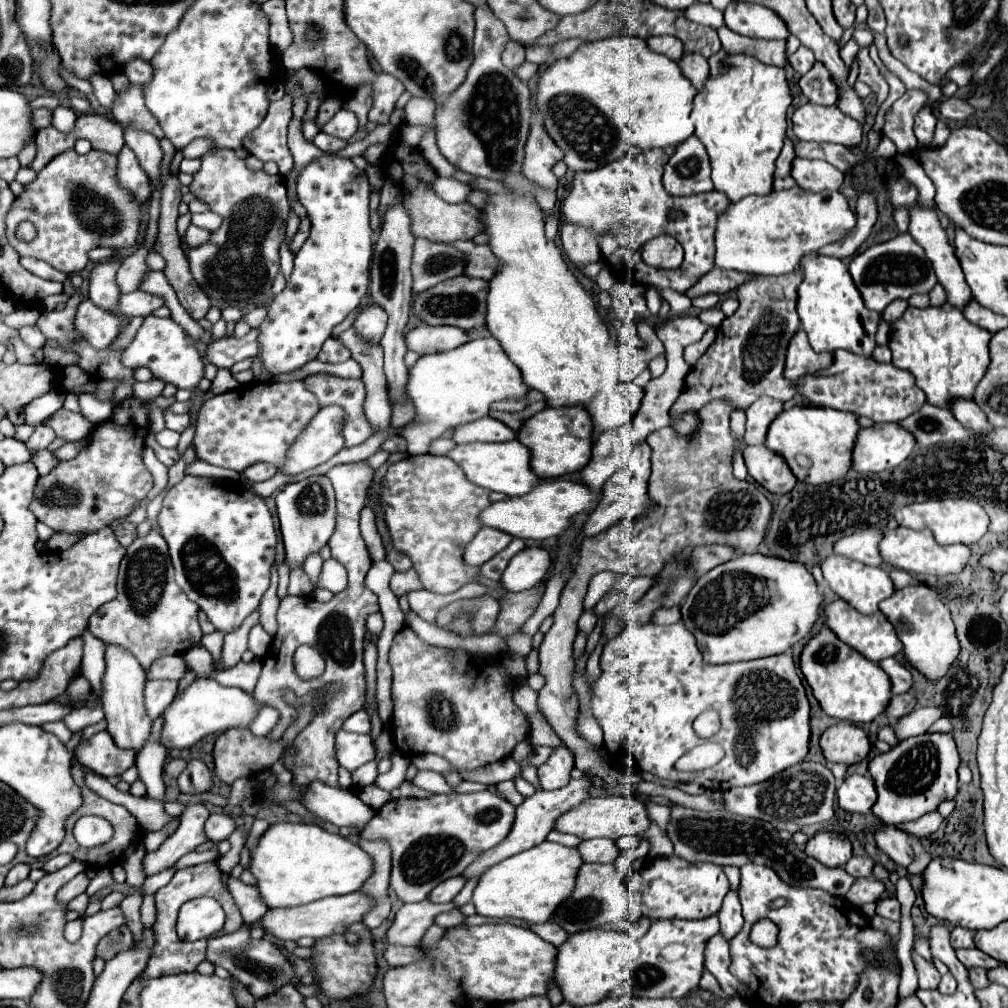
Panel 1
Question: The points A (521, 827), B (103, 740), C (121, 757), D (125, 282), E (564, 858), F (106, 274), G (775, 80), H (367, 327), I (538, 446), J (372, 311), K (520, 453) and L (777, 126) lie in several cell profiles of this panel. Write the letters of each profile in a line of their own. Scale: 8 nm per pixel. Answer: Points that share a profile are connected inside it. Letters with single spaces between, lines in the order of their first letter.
A
B C
D
E
F
G L
H J
I
K

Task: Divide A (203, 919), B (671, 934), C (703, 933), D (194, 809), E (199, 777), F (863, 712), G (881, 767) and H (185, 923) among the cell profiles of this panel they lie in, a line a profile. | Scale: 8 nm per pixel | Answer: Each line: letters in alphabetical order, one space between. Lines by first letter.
A H
B C
D
E
F
G

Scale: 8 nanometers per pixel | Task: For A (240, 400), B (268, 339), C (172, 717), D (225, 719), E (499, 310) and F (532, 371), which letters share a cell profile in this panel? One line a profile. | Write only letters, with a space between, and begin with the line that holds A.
A
B
C D
E F

